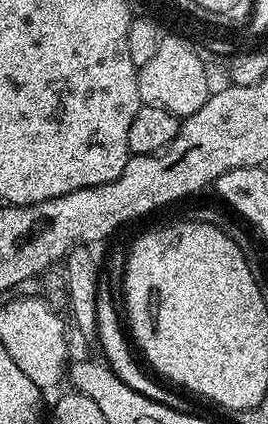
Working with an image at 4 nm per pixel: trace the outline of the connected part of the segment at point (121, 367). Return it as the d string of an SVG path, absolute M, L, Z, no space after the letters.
M121 256L112 258L108 263L106 261L104 268L101 270L101 281L98 284L98 294L95 301L96 331L98 333L97 348L102 348L103 355L101 354L101 356L104 358L105 364L109 365L110 369L121 381L128 383L128 387L132 387L132 391L140 391L140 395L144 395L153 401L177 406L179 404L177 395L179 396L179 394L173 388L163 384L157 376L148 372L147 366L140 360L139 354L128 336L128 329L124 324L123 272L124 261Z

